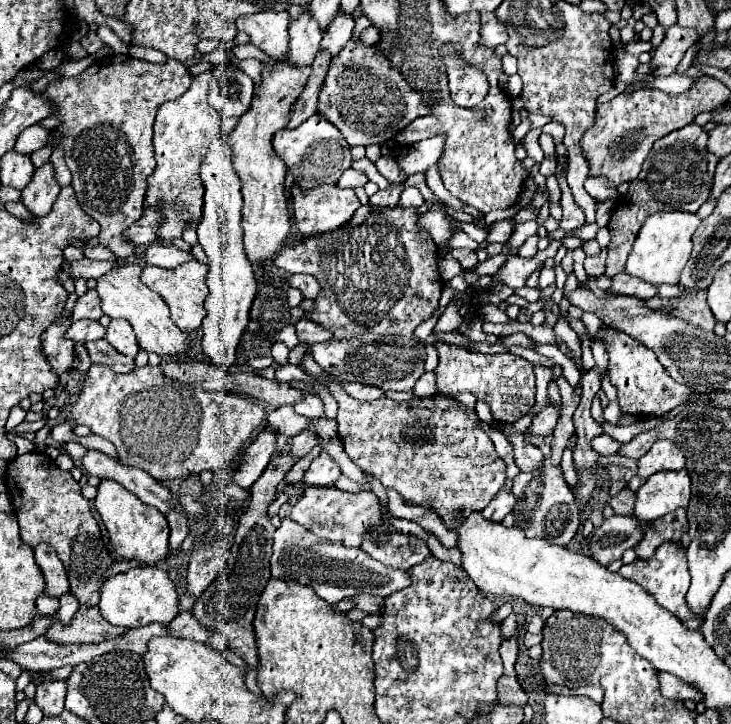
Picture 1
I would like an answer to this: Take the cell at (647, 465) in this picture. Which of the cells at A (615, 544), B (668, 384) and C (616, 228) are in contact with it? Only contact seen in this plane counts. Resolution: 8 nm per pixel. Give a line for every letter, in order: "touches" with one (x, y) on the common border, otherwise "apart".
A: apart
B: apart
C: apart

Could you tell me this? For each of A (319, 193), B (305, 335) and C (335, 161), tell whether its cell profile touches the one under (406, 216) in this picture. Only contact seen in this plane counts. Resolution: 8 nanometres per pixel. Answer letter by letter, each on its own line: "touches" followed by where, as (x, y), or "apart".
A: touches (333, 230)
B: touches (320, 325)
C: apart

